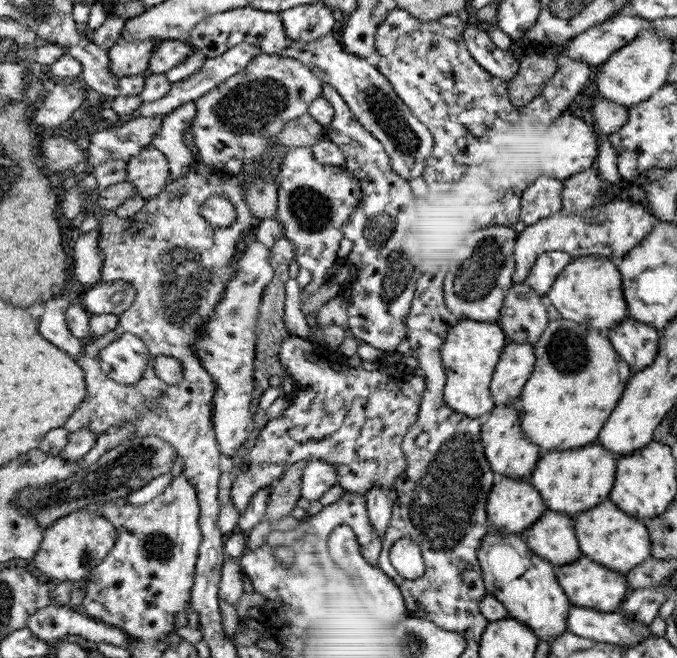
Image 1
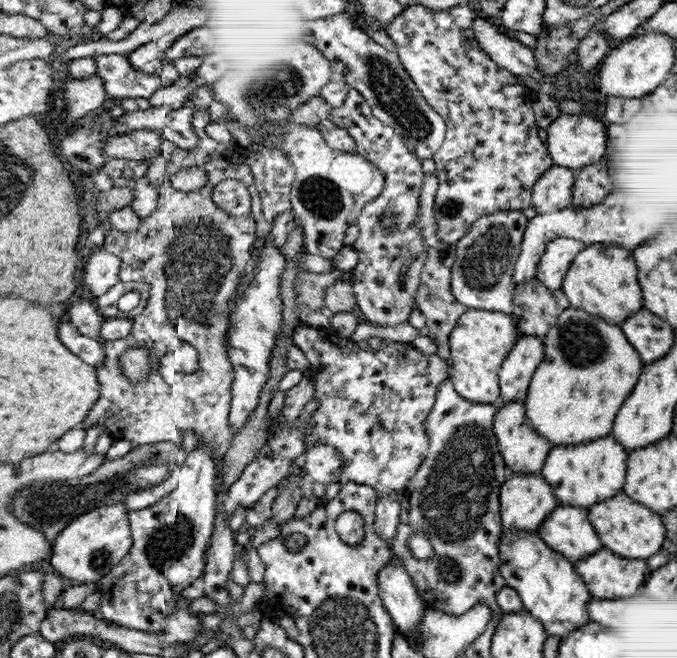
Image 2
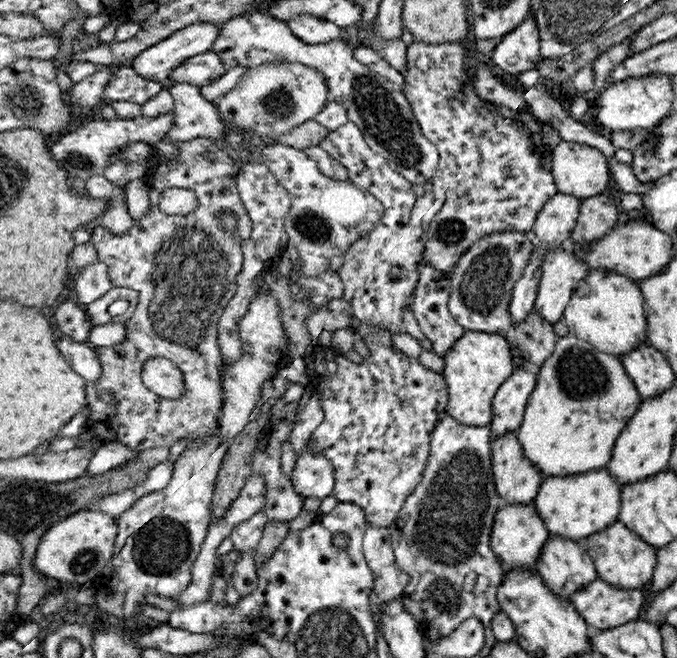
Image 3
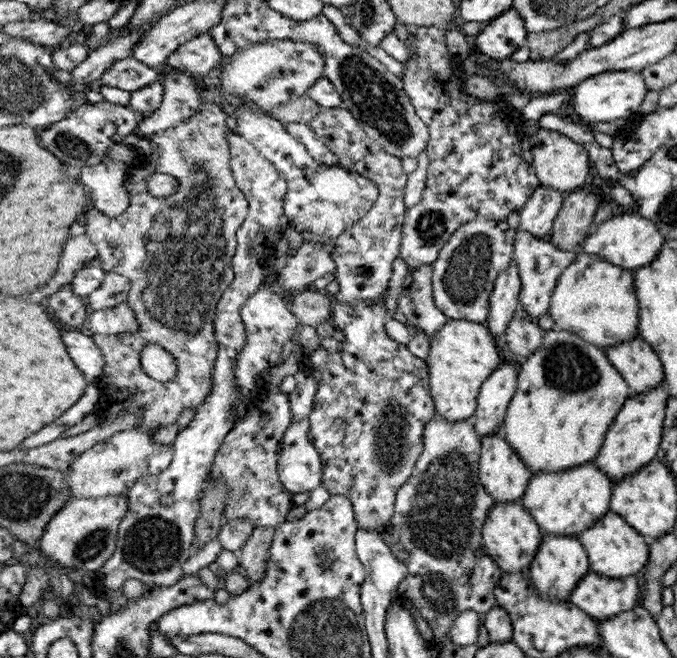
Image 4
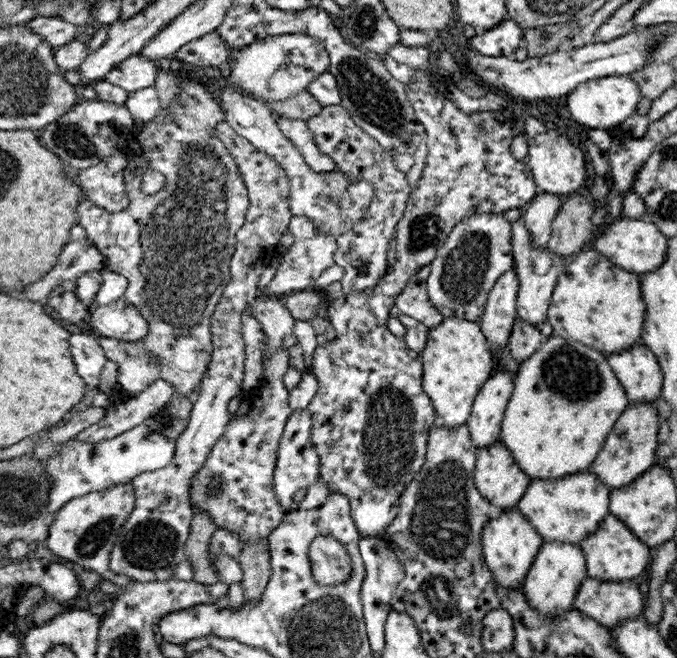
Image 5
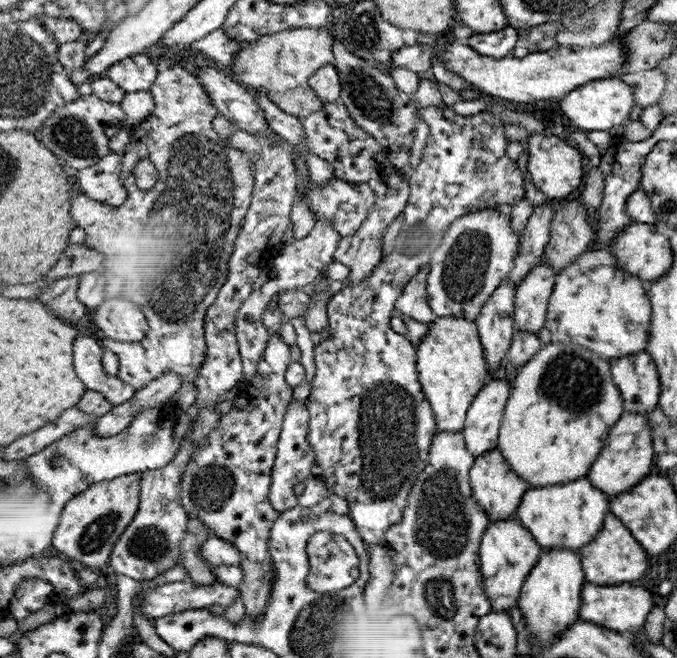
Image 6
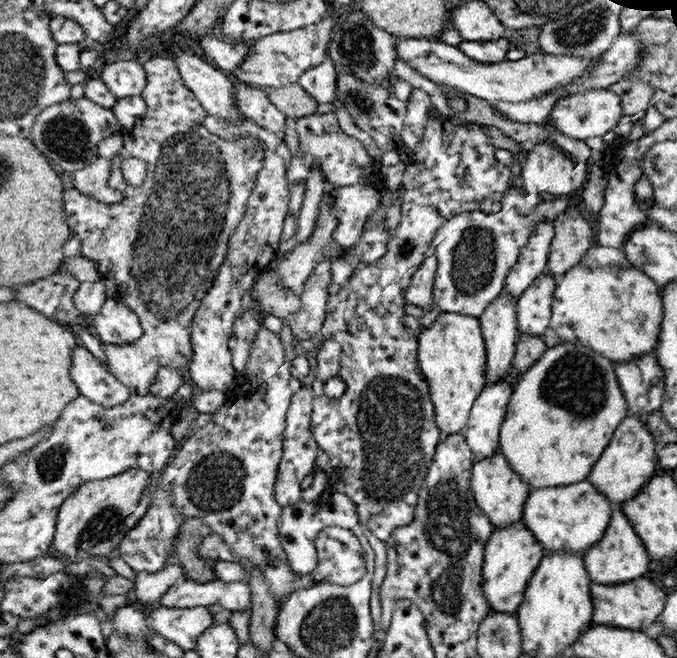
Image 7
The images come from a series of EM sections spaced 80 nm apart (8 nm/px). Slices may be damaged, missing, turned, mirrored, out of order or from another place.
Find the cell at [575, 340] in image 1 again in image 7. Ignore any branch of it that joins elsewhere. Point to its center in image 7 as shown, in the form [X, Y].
[564, 413]

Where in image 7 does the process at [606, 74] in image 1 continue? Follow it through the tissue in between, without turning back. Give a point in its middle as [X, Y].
[588, 113]

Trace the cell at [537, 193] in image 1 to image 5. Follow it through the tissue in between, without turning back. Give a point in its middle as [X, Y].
[540, 217]

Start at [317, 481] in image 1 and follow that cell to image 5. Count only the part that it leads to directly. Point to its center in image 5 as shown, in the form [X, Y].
[299, 466]

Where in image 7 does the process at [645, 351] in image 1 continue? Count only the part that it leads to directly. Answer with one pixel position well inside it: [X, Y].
[642, 380]

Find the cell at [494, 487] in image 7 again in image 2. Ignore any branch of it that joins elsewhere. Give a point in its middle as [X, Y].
[525, 450]

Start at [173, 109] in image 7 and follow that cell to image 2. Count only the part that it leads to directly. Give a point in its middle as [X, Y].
[195, 251]

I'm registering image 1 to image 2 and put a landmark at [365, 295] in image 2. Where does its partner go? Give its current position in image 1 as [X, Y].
[353, 308]

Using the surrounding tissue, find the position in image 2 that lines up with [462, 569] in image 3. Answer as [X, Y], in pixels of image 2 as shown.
[468, 547]

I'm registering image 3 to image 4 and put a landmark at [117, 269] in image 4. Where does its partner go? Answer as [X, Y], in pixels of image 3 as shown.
[121, 280]

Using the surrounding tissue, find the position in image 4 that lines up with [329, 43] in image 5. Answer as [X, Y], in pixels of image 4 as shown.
[329, 43]

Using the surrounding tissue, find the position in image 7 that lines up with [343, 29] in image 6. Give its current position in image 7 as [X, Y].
[337, 33]

